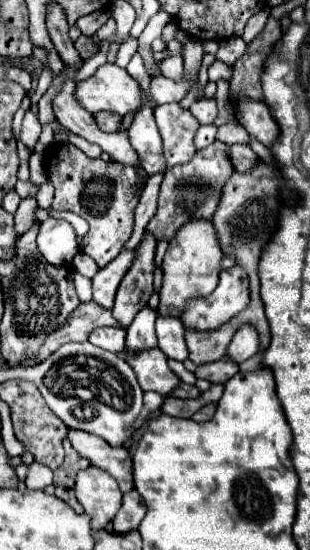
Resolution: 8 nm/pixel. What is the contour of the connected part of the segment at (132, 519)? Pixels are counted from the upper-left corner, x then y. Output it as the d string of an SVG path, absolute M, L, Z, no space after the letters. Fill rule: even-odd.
M132 489L132 491L124 493L122 507L120 507L118 515L114 517L114 529L118 533L126 533L128 529L138 529L144 515L146 515L146 505L144 505L140 493L136 489Z

